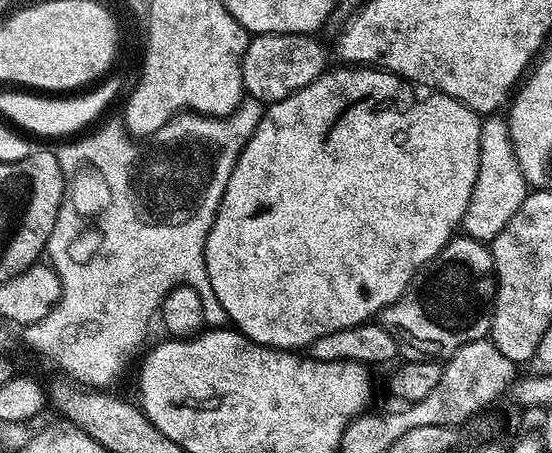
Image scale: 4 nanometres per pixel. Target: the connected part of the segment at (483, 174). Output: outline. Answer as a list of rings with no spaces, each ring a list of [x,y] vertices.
[[[491,114],[481,123],[481,146],[479,147],[479,165],[477,182],[469,206],[463,215],[462,231],[473,240],[490,242],[517,214],[521,202],[529,195],[529,186],[517,166],[517,160],[511,146],[511,135],[507,130],[507,121],[502,115]]]

